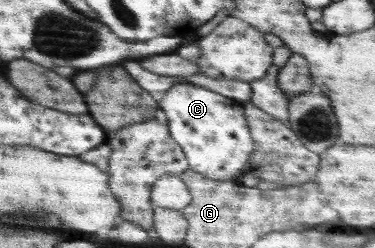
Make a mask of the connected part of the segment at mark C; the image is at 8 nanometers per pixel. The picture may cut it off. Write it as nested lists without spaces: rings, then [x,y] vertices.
[[[186,80],[171,86],[160,101],[160,106],[168,119],[171,138],[181,146],[187,158],[189,169],[202,174],[206,178],[217,181],[238,180],[245,172],[246,163],[249,161],[255,142],[251,138],[245,110],[237,99],[227,98],[218,92],[203,88]]]

